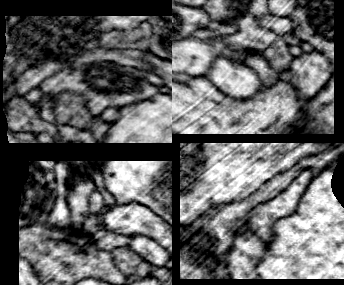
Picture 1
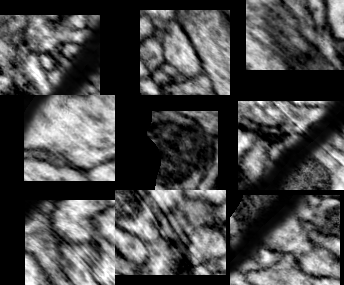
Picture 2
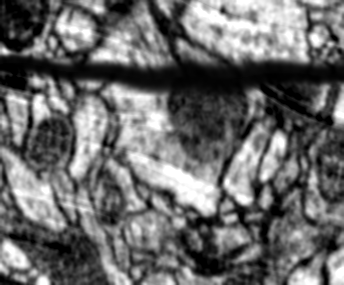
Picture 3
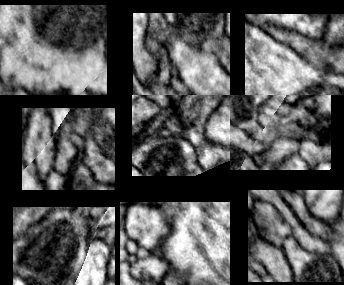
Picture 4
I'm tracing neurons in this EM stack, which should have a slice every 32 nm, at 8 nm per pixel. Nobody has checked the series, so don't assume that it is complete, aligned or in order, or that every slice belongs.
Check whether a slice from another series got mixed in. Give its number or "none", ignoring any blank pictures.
none

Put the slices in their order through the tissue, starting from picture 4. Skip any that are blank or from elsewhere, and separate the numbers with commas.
4, 3, 1, 2

